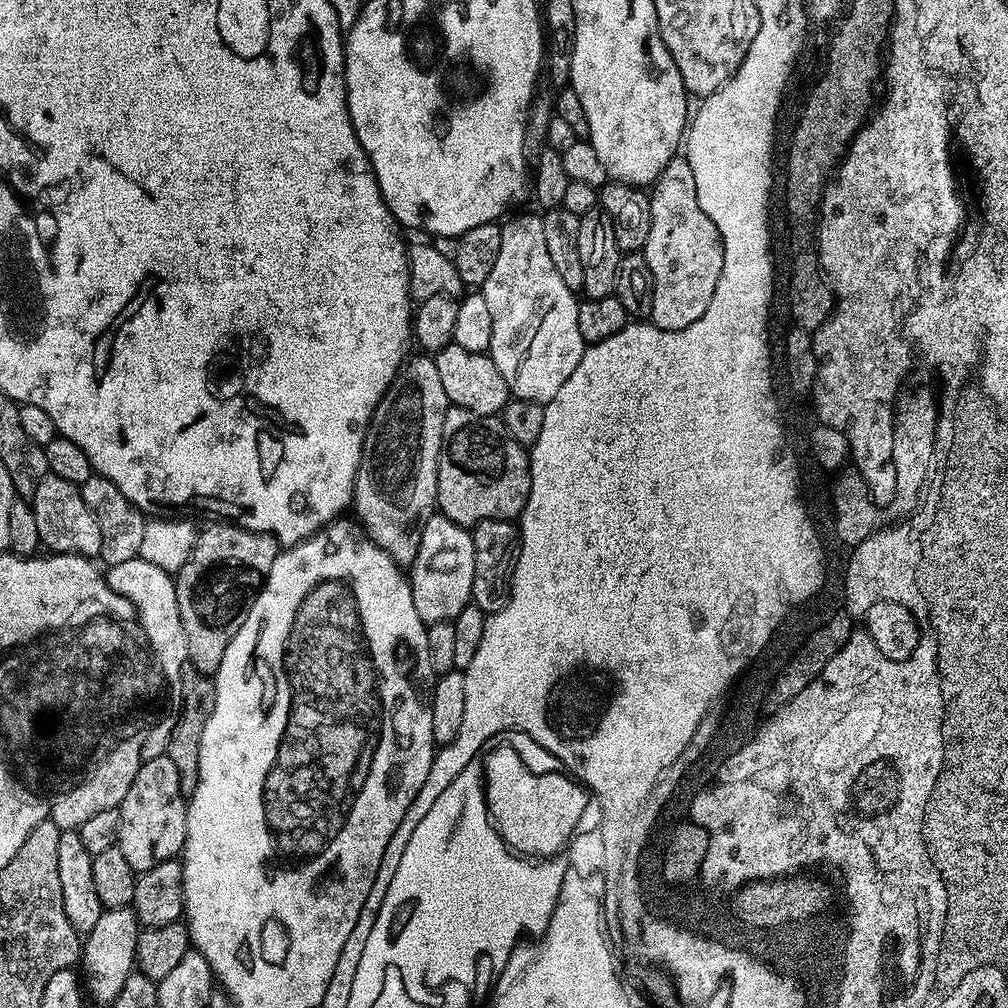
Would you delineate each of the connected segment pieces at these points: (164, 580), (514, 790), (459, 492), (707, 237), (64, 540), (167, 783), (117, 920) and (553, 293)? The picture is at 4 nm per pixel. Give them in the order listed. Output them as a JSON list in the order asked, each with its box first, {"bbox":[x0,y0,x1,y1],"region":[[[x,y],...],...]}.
[{"bbox":[106,558,188,686],"region":[[[139,558],[130,562],[118,562],[107,569],[106,579],[110,590],[120,595],[121,601],[132,603],[136,611],[135,619],[151,639],[159,651],[163,666],[167,672],[167,681],[172,680],[176,686],[180,685],[180,675],[185,664],[188,663],[186,650],[186,634],[182,630],[182,618],[178,614],[178,598],[176,597],[176,582],[173,573],[154,566],[154,562],[146,562]]]},{"bbox":[488,745,590,852],"region":[[[504,745],[504,752],[492,756],[492,768],[488,768],[492,812],[496,812],[504,836],[508,836],[516,848],[528,848],[528,852],[552,852],[552,848],[560,848],[564,836],[570,836],[568,828],[576,824],[576,816],[584,820],[580,808],[584,808],[584,797],[590,792],[587,787],[580,792],[584,784],[563,771],[531,772],[523,758],[519,751],[508,752],[508,745]]]},{"bbox":[436,406,530,526],"region":[[[452,406],[442,422],[436,502],[439,511],[456,524],[475,526],[483,520],[515,521],[530,494],[529,453],[514,442],[494,416],[479,416]]]},{"bbox":[643,154,726,332],"region":[[[678,154],[666,164],[649,196],[650,233],[643,253],[654,282],[650,322],[656,329],[677,332],[696,322],[710,304],[726,260],[724,243],[716,224],[698,202],[694,172],[685,155]]]},{"bbox":[30,474,102,557],"region":[[[51,474],[43,476],[30,497],[30,503],[34,522],[38,522],[40,543],[49,553],[99,557],[102,550],[102,530],[98,530],[98,518],[90,514],[90,506],[86,506],[79,484],[71,484],[66,482],[66,478]]]},{"bbox":[116,754,188,872],"region":[[[167,754],[145,759],[138,774],[134,774],[134,783],[120,803],[116,839],[116,847],[122,850],[133,872],[145,872],[183,853],[188,833],[188,805],[186,792],[180,789],[180,784],[182,777],[178,774],[178,766],[170,762]]]},{"bbox":[82,907,142,1006],"region":[[[131,907],[105,908],[98,918],[94,930],[86,933],[82,940],[82,984],[92,995],[96,1004],[111,1006],[114,998],[122,991],[126,978],[136,968],[136,947],[142,931],[140,919],[133,914]]]},{"bbox":[482,215,586,405],"region":[[[543,215],[507,220],[500,224],[502,247],[494,270],[482,286],[492,325],[487,355],[506,378],[508,391],[515,399],[547,405],[582,362],[586,345],[578,331],[580,300],[554,270],[542,234]]]}]

